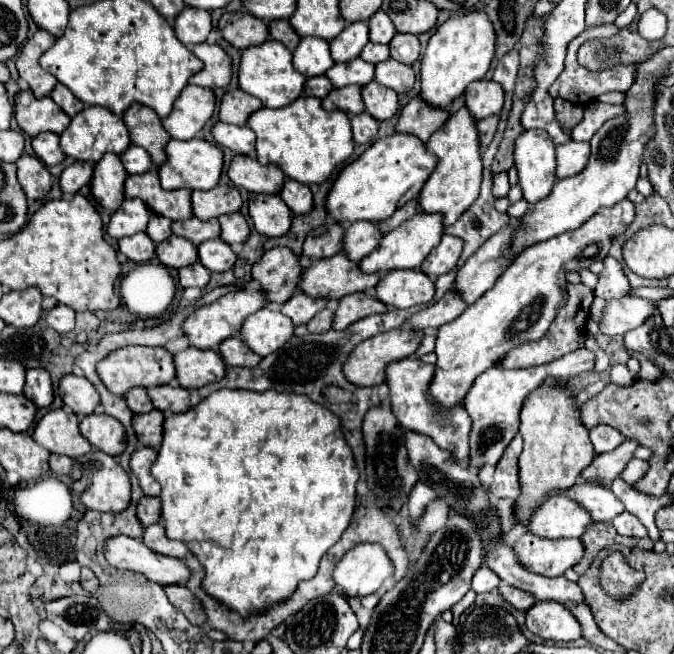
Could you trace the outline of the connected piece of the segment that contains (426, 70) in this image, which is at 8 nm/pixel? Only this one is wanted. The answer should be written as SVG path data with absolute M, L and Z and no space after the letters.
M484 12L456 16L438 26L422 56L420 98L432 108L448 108L450 102L462 96L464 88L470 82L482 80L494 58L494 48L496 48L494 26Z

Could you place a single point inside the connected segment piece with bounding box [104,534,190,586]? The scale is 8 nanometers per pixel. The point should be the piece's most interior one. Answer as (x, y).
(125, 553)

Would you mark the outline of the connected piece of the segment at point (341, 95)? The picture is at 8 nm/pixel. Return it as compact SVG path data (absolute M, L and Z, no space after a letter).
M360 86L334 88L328 98L330 98L330 102L334 104L336 110L342 110L342 112L346 112L350 116L364 110L364 102L362 102L362 96L360 96Z

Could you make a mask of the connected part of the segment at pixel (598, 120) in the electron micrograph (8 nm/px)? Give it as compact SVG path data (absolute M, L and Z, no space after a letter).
M592 102L584 110L584 118L580 124L572 130L572 138L578 142L590 142L592 136L598 132L598 128L608 122L610 118L616 118L620 114L626 114L624 106L612 106L612 104L602 104L602 102Z

